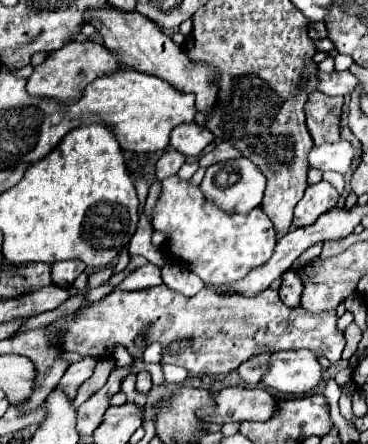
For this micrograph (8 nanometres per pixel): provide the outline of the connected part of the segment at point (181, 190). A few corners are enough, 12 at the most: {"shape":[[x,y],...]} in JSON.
{"shape":[[161,182],[153,228],[205,284],[261,266],[275,228],[223,214],[197,186]]}

